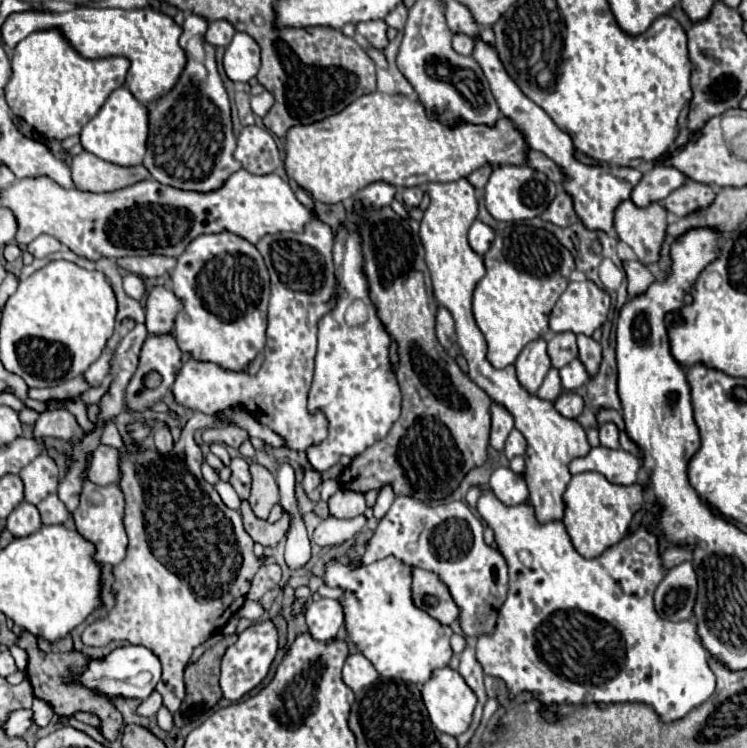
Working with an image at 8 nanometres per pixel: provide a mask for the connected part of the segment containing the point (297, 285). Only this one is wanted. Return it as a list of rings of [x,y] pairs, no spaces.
[[[319,219],[305,225],[307,229],[301,233],[265,235],[255,245],[271,275],[269,327],[261,371],[251,377],[249,373],[229,373],[219,365],[189,359],[173,383],[173,395],[181,407],[213,415],[241,403],[259,423],[285,437],[293,451],[305,451],[309,445],[323,441],[327,433],[323,413],[311,415],[307,411],[307,393],[313,379],[317,323],[333,309],[333,231]]]

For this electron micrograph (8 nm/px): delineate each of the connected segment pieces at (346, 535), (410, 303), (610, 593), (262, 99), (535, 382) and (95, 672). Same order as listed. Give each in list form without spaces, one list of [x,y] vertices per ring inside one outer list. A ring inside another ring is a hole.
[[[327,517],[315,529],[313,541],[319,547],[339,547],[339,545],[351,541],[365,527],[365,523],[367,523],[365,517],[355,517],[355,519]]]
[[[385,207],[381,211],[369,211],[365,209],[363,211],[363,225],[361,225],[361,235],[363,235],[363,253],[365,253],[365,275],[367,275],[367,281],[369,281],[369,293],[377,305],[377,313],[381,317],[381,321],[387,325],[387,331],[391,333],[391,337],[399,343],[399,367],[397,367],[397,381],[399,381],[399,387],[401,387],[401,393],[403,393],[403,409],[401,409],[401,417],[393,423],[389,435],[385,439],[381,439],[379,443],[371,445],[369,449],[365,449],[361,455],[357,455],[351,465],[347,465],[339,477],[339,485],[341,489],[349,489],[349,491],[357,491],[357,493],[367,493],[371,489],[375,489],[377,493],[385,487],[385,485],[391,485],[395,495],[401,497],[413,497],[417,501],[423,501],[423,503],[431,503],[431,501],[441,501],[441,499],[447,499],[457,487],[459,483],[465,479],[465,475],[475,469],[475,467],[481,467],[485,461],[487,461],[487,447],[489,447],[489,427],[491,427],[491,421],[489,421],[489,395],[479,389],[461,369],[459,365],[455,363],[455,359],[447,353],[447,349],[443,349],[439,345],[439,351],[437,351],[437,337],[435,337],[435,315],[437,315],[437,301],[435,301],[435,295],[433,295],[433,285],[431,285],[431,277],[429,277],[429,269],[425,265],[425,251],[423,251],[423,245],[419,241],[417,235],[413,235],[411,227],[407,225],[407,221],[403,221],[397,213],[393,213],[391,207]]]
[[[489,489],[483,493],[483,497],[479,497],[477,503],[477,511],[481,513],[481,517],[487,521],[487,525],[495,531],[495,541],[497,547],[501,549],[503,557],[507,559],[507,567],[509,567],[509,593],[507,593],[507,601],[501,607],[499,619],[497,619],[497,629],[493,633],[493,637],[479,637],[477,641],[477,661],[481,663],[483,671],[487,675],[499,677],[507,683],[509,695],[517,695],[519,691],[533,691],[537,693],[537,699],[543,703],[625,703],[625,701],[637,701],[637,703],[645,703],[649,705],[661,721],[671,723],[677,721],[681,717],[685,717],[689,711],[693,711],[695,707],[699,707],[701,703],[705,703],[713,691],[715,691],[715,675],[709,667],[709,653],[707,649],[701,645],[695,625],[693,621],[665,621],[661,617],[657,617],[655,609],[653,609],[653,593],[655,587],[659,585],[661,577],[665,577],[665,569],[661,569],[661,557],[659,557],[659,543],[657,537],[653,533],[649,533],[647,529],[639,529],[633,535],[627,535],[621,543],[609,547],[601,557],[595,559],[585,559],[577,553],[577,549],[573,549],[573,543],[567,535],[567,529],[561,521],[553,521],[553,523],[545,523],[539,525],[533,517],[533,509],[529,503],[523,505],[515,505],[515,507],[505,507]],[[639,541],[645,541],[647,551],[639,549]]]
[[[263,91],[261,95],[253,95],[251,97],[251,109],[255,115],[259,117],[265,117],[265,111],[269,111],[273,107],[273,95],[269,91]]]
[[[545,339],[531,341],[515,361],[517,379],[519,379],[521,387],[531,395],[537,393],[537,389],[541,387],[549,369],[551,369],[551,365],[549,365],[549,357],[545,351]]]
[[[123,645],[123,647],[113,649],[109,655],[101,657],[101,659],[89,657],[85,671],[75,681],[81,683],[85,689],[91,689],[97,695],[107,697],[111,701],[113,699],[145,701],[153,693],[159,679],[161,679],[161,661],[153,651],[149,651],[141,645]]]

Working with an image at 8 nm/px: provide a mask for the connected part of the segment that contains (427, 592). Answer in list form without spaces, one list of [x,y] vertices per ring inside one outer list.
[[[419,567],[411,569],[411,599],[417,609],[429,613],[443,625],[457,619],[457,605],[453,605],[445,585],[441,585],[437,575]]]

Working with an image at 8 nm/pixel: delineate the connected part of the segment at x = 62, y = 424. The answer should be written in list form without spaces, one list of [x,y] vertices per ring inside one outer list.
[[[45,411],[33,425],[35,439],[59,439],[65,443],[77,443],[85,431],[79,427],[69,411]]]

